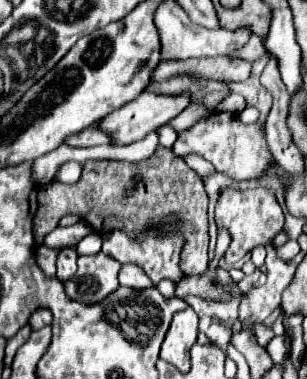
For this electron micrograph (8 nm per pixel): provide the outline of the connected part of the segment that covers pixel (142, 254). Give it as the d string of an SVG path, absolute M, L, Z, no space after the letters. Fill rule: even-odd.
M113 231L109 235L103 235L103 253L111 255L119 263L137 263L149 275L153 285L157 285L161 279L171 279L177 283L183 277L183 271L179 269L181 245L183 245L183 239L177 235L161 237L159 233L147 233L143 241L133 241L123 231Z

